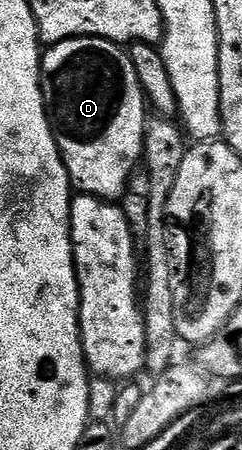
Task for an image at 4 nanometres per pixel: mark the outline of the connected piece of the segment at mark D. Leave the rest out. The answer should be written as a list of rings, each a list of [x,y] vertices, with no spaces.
[[[68,38],[49,45],[40,59],[40,87],[73,187],[92,198],[119,199],[144,156],[146,99],[131,53],[105,38]]]

